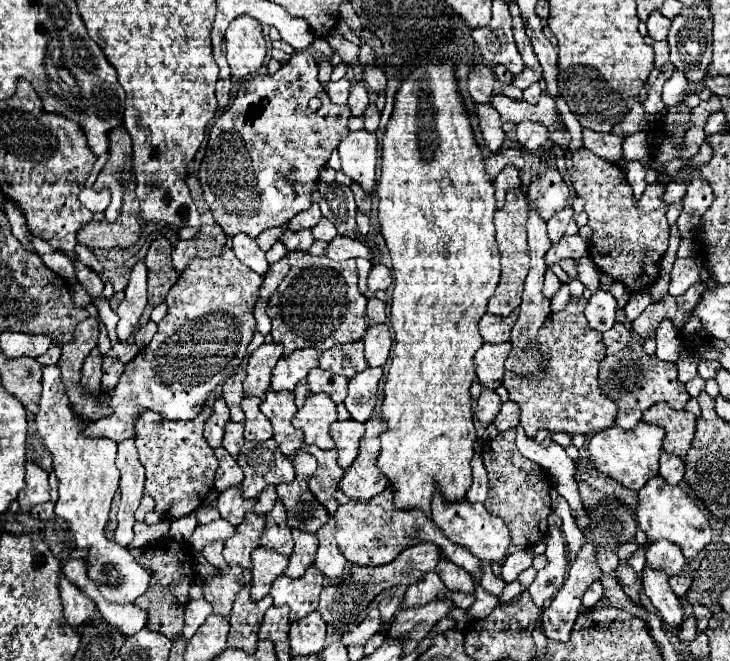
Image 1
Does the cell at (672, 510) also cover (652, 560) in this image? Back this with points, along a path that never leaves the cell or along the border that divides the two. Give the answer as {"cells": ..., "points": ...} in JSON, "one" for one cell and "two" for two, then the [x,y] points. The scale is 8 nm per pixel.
{"cells":"two","points":[[653,541],[668,539],[669,541],[675,542],[682,549],[682,554],[686,557],[686,560],[688,562]]}

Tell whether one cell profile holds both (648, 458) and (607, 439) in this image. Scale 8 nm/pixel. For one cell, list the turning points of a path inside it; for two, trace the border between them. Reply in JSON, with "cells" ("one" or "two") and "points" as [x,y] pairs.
{"cells":"one","points":[[629,452]]}

